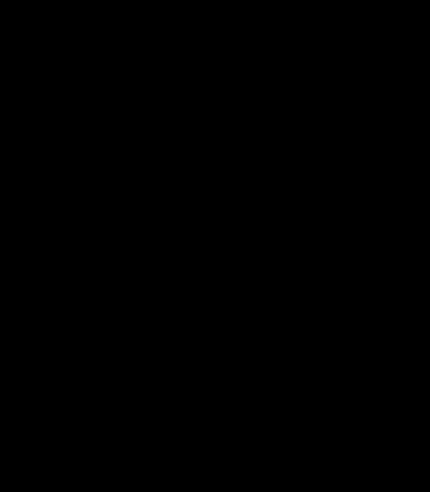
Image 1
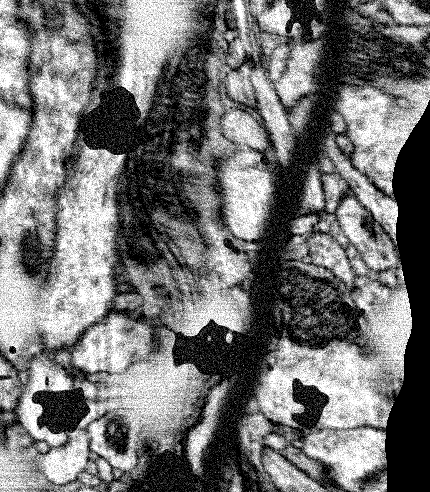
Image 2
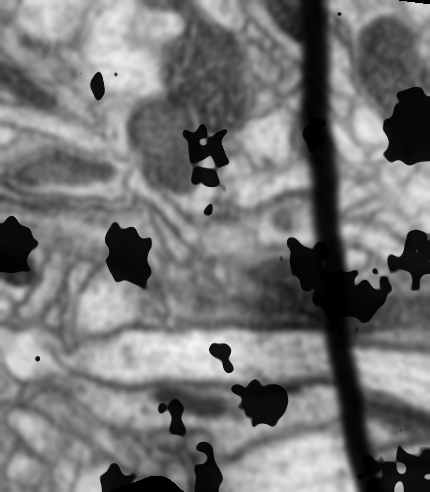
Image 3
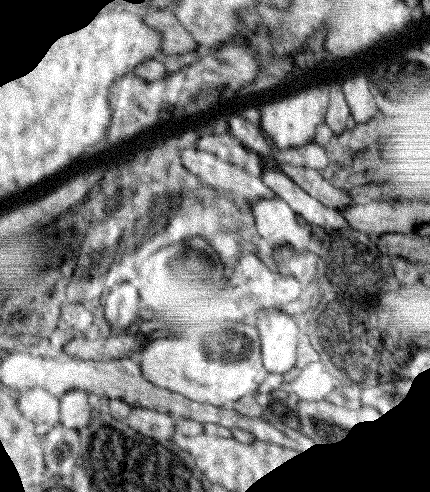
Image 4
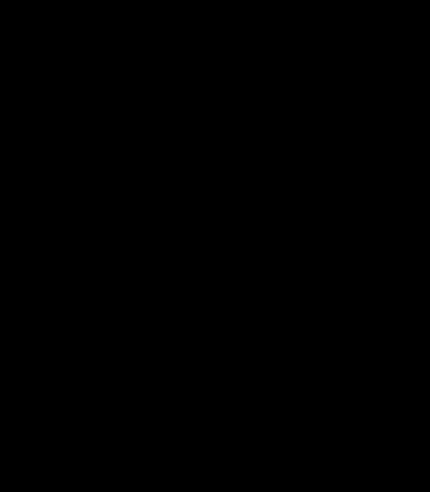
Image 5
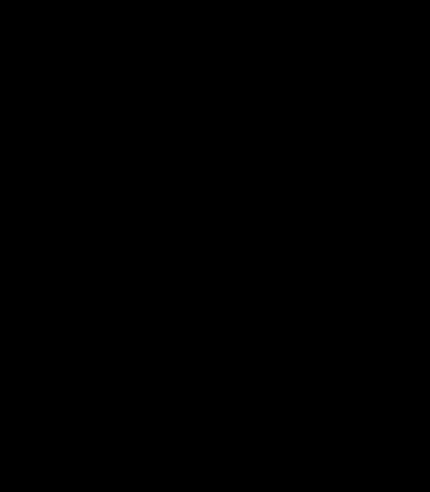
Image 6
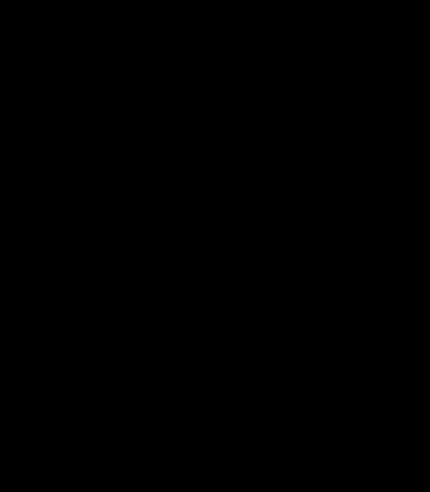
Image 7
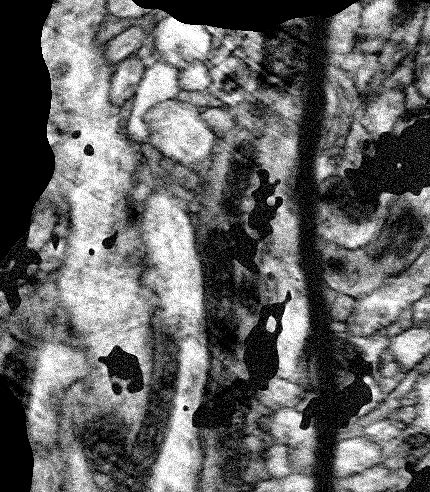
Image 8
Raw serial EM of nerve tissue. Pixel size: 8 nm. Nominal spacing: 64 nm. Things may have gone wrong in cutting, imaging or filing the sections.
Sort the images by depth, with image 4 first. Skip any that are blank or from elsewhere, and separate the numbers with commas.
4, 3, 2, 8

